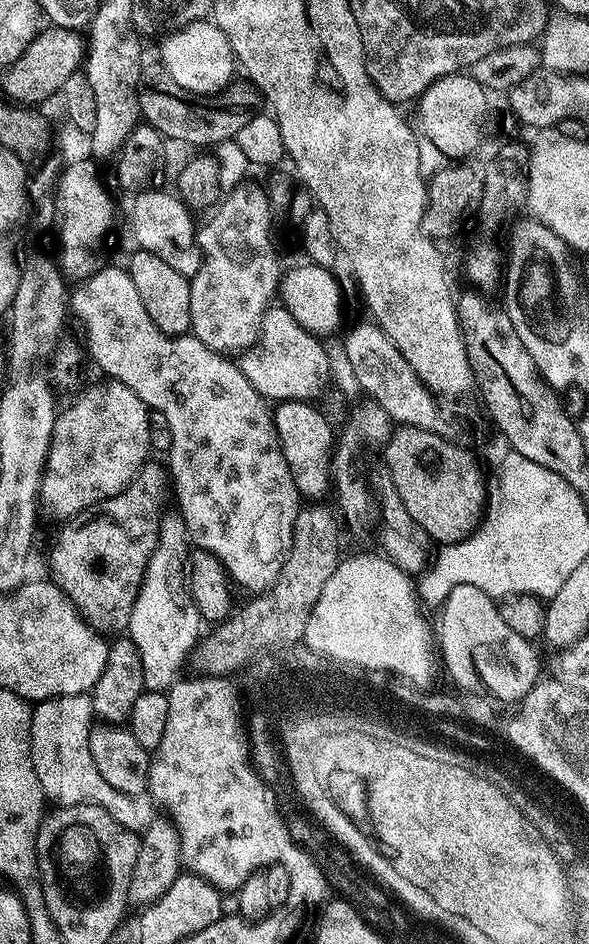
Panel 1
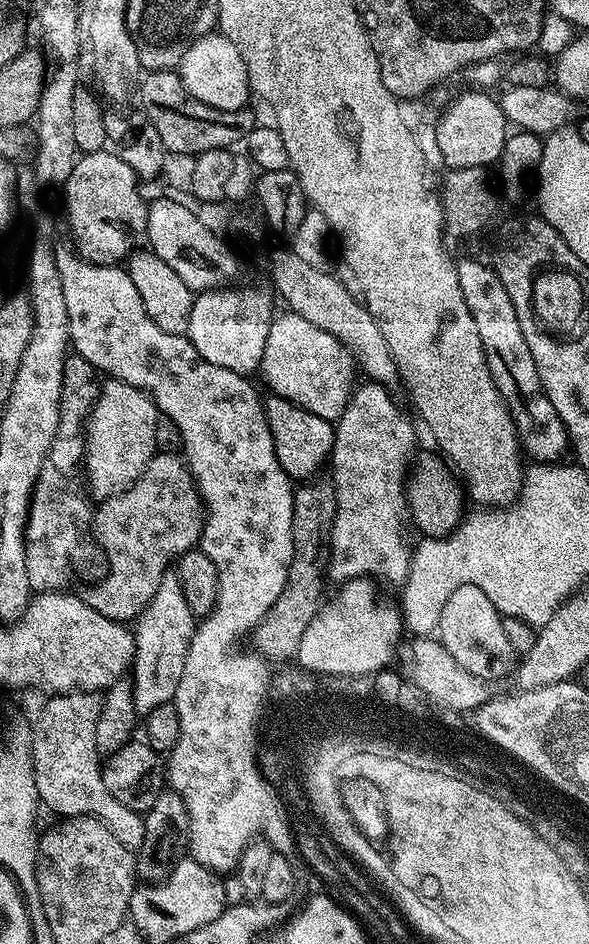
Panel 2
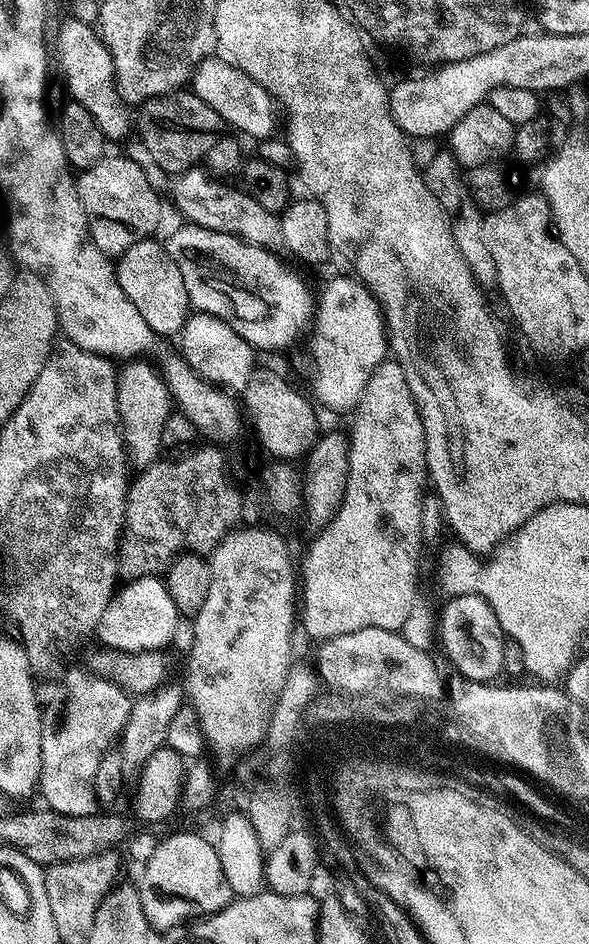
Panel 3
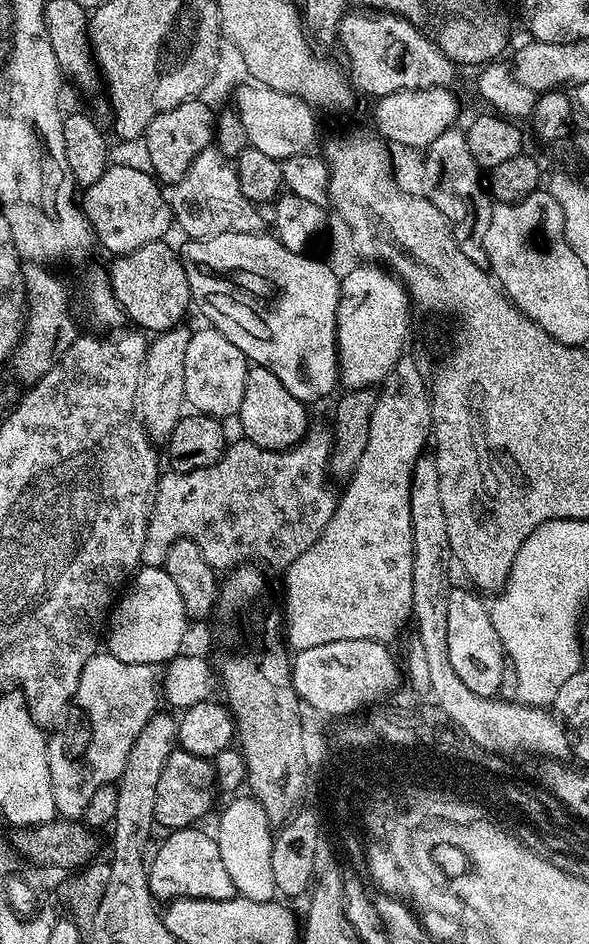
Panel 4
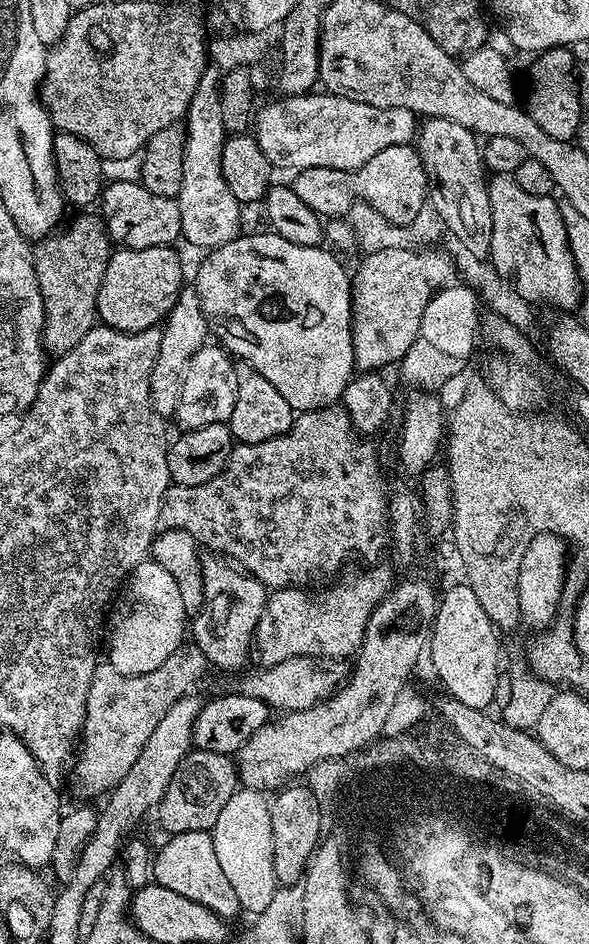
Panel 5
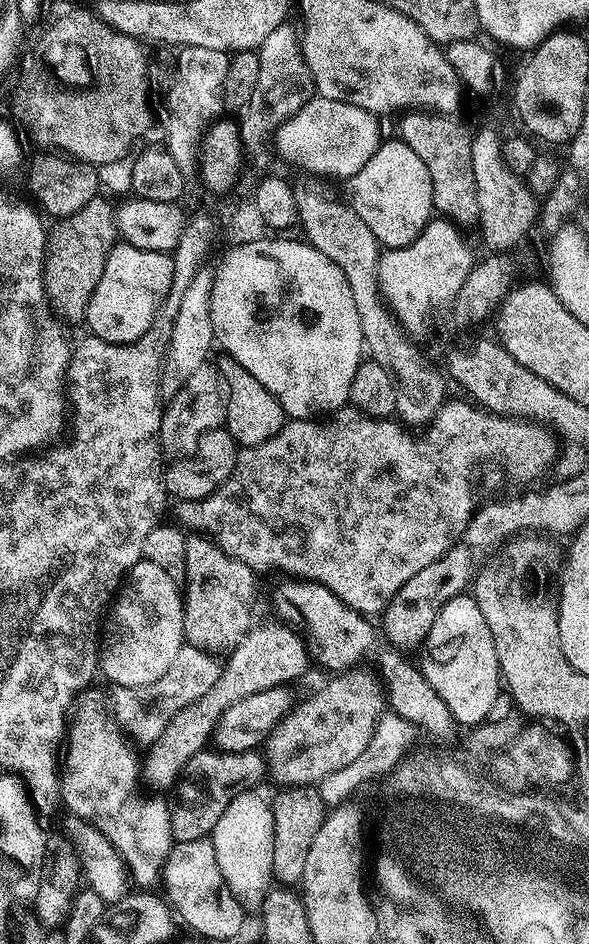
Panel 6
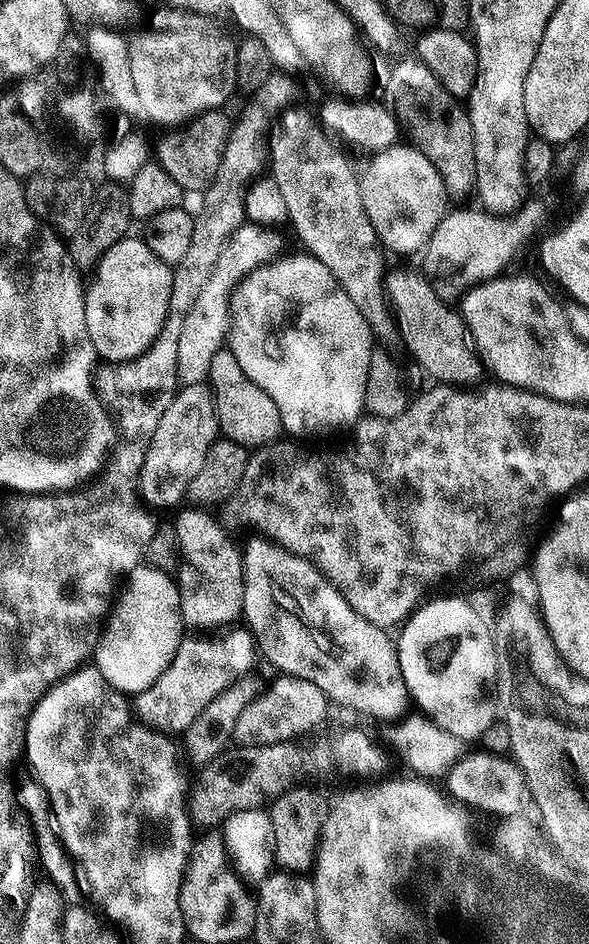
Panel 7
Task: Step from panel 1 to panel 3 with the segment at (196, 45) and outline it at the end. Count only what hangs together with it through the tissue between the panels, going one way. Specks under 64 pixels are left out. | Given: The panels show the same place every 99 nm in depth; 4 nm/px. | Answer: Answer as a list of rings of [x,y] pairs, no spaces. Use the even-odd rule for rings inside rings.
[[[223,58],[203,60],[192,74],[190,88],[198,98],[202,98],[202,102],[206,102],[206,106],[210,106],[210,110],[218,110],[229,129],[237,128],[238,131],[253,136],[256,142],[273,135],[272,127],[276,124],[276,116],[272,113],[273,98],[241,68],[234,67]]]

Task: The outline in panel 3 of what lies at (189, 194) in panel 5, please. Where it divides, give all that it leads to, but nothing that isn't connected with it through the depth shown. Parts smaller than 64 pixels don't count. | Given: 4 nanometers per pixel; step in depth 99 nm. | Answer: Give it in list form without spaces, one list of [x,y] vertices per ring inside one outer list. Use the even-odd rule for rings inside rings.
[[[200,166],[189,168],[177,180],[180,181],[172,188],[172,200],[176,203],[177,210],[184,215],[183,219],[187,223],[237,236],[248,244],[265,248],[275,254],[281,251],[280,216],[263,208],[251,194],[239,187],[231,188],[228,185],[231,183],[213,178]]]

